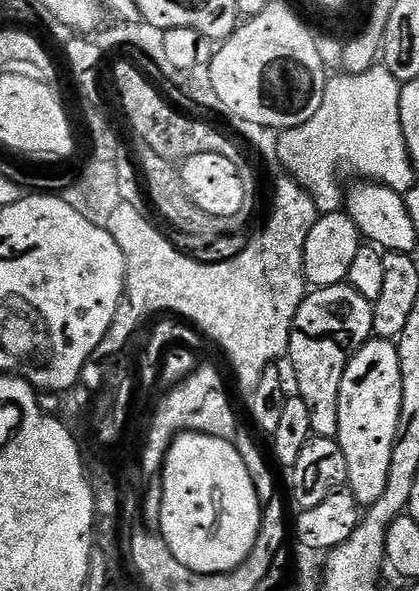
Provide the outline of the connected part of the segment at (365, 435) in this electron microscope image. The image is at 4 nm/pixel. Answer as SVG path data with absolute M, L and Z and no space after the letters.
M371 337L354 353L340 384L340 428L336 441L348 460L348 489L365 508L380 500L388 485L388 464L398 435L402 407L400 356L393 341Z

